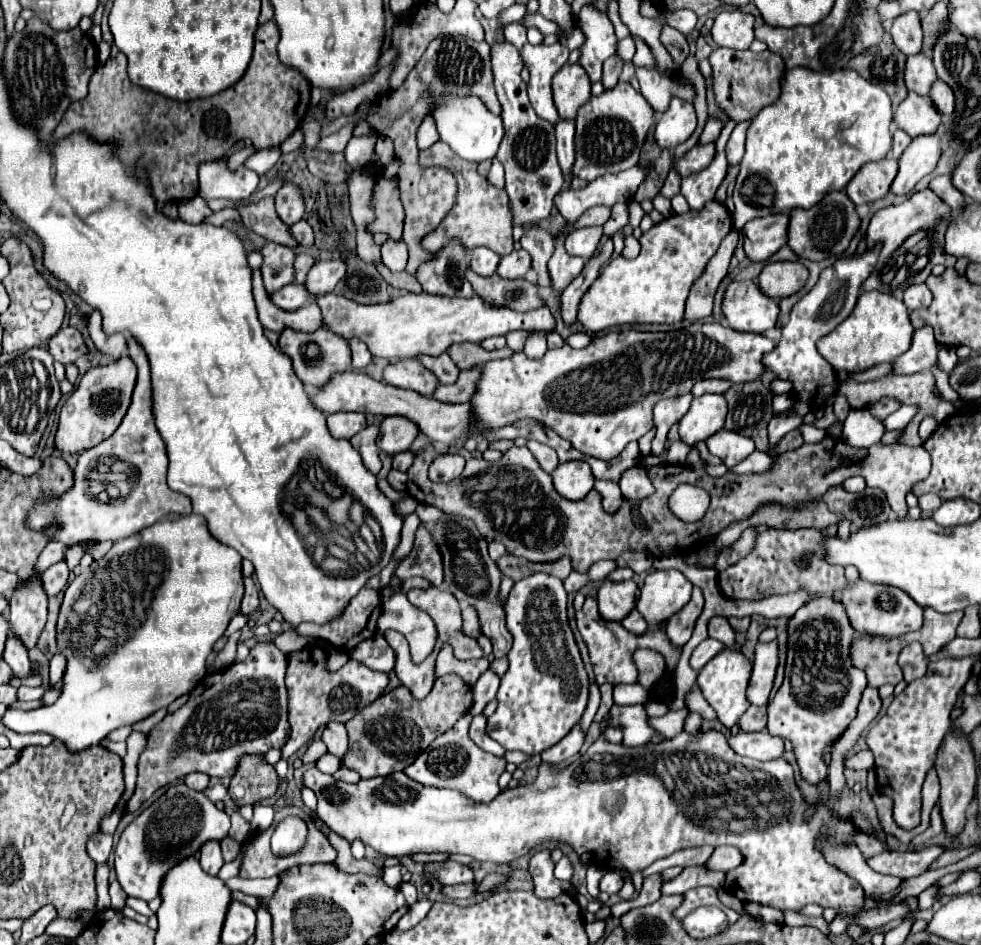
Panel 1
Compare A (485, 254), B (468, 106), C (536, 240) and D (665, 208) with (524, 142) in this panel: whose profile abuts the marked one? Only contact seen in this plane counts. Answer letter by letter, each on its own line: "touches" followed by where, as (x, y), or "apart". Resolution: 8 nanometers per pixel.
A: apart
B: touches (503, 135)
C: touches (529, 223)
D: apart

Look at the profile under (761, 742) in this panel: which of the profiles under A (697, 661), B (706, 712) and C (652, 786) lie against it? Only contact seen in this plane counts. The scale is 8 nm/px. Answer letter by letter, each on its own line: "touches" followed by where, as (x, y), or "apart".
A: apart
B: apart
C: touches (748, 756)

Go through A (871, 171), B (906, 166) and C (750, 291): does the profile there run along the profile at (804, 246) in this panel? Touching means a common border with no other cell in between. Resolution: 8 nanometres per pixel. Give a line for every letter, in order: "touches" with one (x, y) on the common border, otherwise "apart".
A: touches (849, 198)
B: apart
C: apart

